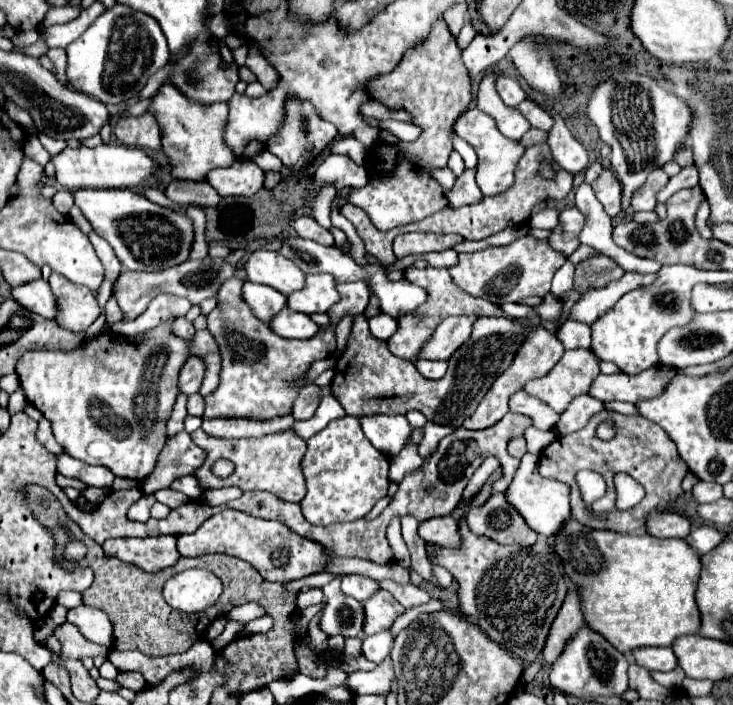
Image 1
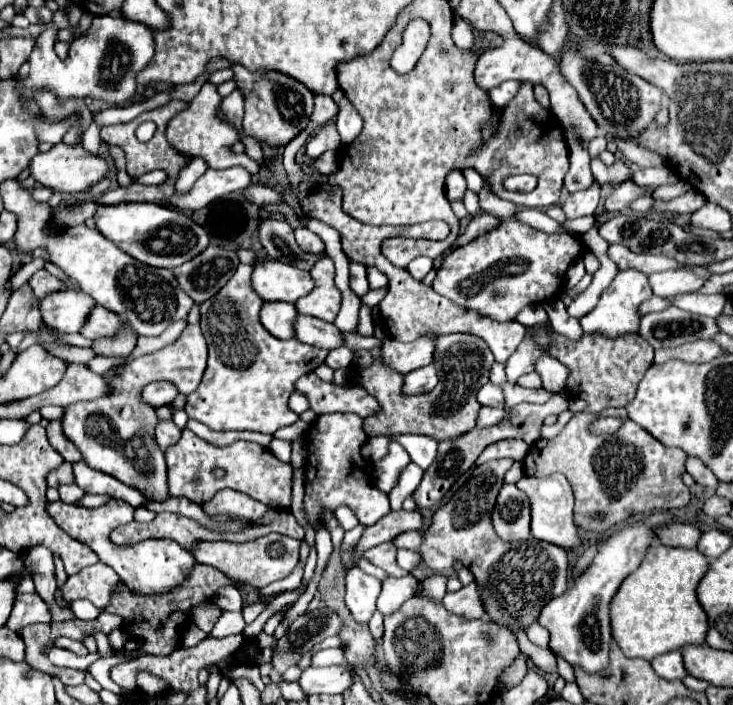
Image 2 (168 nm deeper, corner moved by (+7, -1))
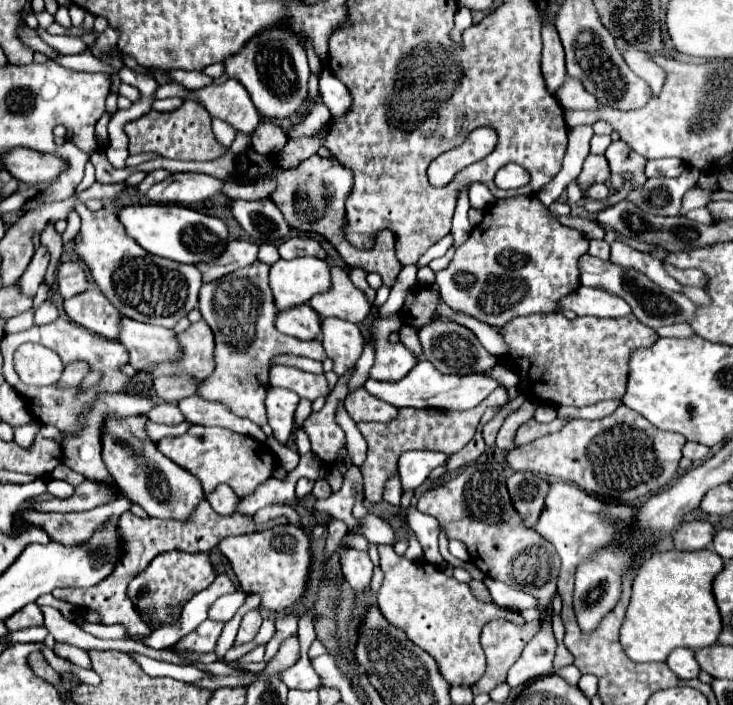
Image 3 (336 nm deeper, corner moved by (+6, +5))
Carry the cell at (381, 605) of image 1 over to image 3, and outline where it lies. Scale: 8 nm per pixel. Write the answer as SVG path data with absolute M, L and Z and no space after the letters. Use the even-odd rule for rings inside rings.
M346 549L340 553L342 555L342 571L354 593L364 593L370 587L372 581L372 571L374 565L364 551L356 549Z

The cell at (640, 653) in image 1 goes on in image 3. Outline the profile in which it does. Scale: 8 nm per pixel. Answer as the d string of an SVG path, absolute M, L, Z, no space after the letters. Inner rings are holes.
M680 647L678 651L670 653L670 659L666 659L666 665L682 679L692 679L698 677L700 667L694 659L694 651L686 651L684 647Z

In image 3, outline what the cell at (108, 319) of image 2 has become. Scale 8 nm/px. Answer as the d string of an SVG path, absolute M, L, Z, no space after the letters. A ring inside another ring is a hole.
M122 319L118 341L130 353L130 365L136 373L144 371L152 363L176 359L180 355L176 335L172 329L146 325L134 319Z

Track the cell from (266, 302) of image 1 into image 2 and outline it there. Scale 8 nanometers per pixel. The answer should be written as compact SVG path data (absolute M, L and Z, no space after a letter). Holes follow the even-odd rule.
M263 303L261 323L265 329L277 339L293 339L295 337L295 319L297 309L289 303Z

